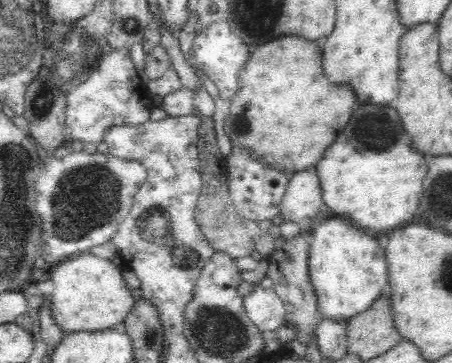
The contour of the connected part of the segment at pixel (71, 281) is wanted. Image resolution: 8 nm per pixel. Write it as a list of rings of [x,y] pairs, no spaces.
[[[90,253],[77,259],[64,259],[50,266],[49,280],[53,284],[48,309],[50,318],[61,329],[62,336],[75,332],[103,332],[121,324],[134,301],[130,288],[122,277],[122,268],[105,262]]]

